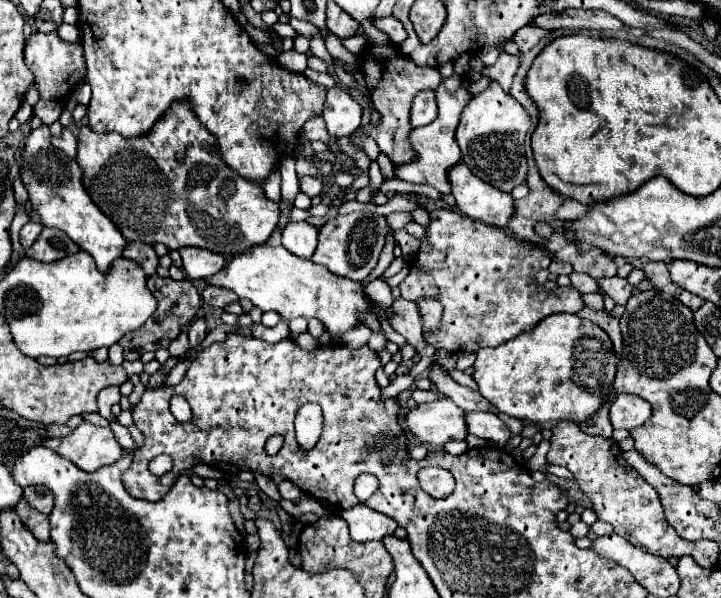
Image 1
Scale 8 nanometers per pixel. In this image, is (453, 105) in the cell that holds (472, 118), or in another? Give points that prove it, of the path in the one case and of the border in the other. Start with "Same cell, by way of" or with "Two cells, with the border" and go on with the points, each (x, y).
Two cells, with the border (462, 162), (461, 148), (457, 145), (457, 140), (455, 139), (455, 129), (459, 124), (463, 109), (465, 109), (467, 103), (472, 98)

